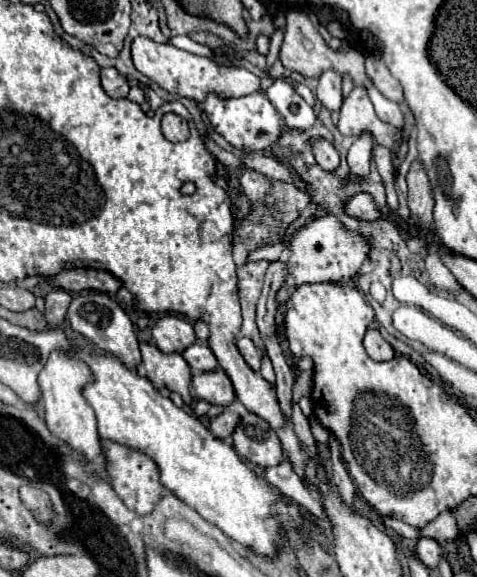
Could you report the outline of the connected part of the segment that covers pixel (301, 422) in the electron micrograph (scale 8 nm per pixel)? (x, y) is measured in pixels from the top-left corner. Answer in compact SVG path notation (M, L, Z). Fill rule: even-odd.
M291 402L291 406L293 406L291 422L293 422L293 426L295 426L295 432L297 432L299 440L303 442L303 446L311 452L311 456L315 456L315 454L317 454L317 450L315 450L315 444L317 444L317 442L315 442L315 438L313 438L313 434L311 434L309 420L307 420L307 416L301 412L301 408L299 408L297 402Z

